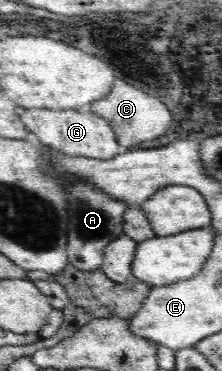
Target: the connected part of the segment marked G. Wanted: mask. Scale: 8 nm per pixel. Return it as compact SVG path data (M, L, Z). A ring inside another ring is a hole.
M25 109L20 119L30 133L36 134L42 144L65 154L102 161L108 161L119 154L117 152L119 144L112 126L89 109Z

